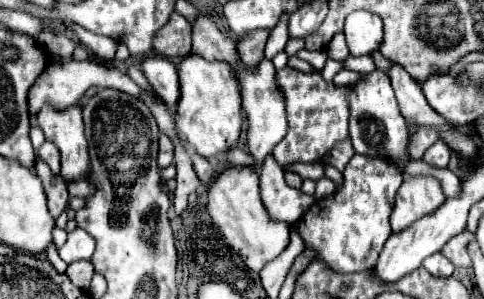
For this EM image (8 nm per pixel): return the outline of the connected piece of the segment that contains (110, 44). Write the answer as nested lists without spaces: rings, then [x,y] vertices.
[[[66,21],[66,25],[78,35],[82,45],[86,45],[92,53],[96,53],[96,55],[100,55],[104,59],[114,59],[114,53],[116,53],[116,47],[118,47],[118,43],[114,39],[88,33],[86,29],[78,29],[78,25],[70,25],[70,21]]]

